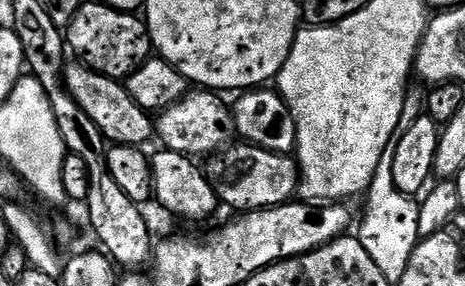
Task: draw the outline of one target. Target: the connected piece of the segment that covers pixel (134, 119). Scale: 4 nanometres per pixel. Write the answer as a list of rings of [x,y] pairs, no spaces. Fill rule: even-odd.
[[[84,64],[76,65],[66,65],[63,84],[67,92],[71,92],[79,108],[83,108],[83,112],[87,112],[91,120],[95,120],[95,128],[99,128],[101,135],[110,143],[119,146],[144,147],[146,145],[144,142],[149,137],[152,139],[155,134],[155,122],[150,111],[139,108],[139,104],[131,100],[128,90],[118,79],[103,76]]]

